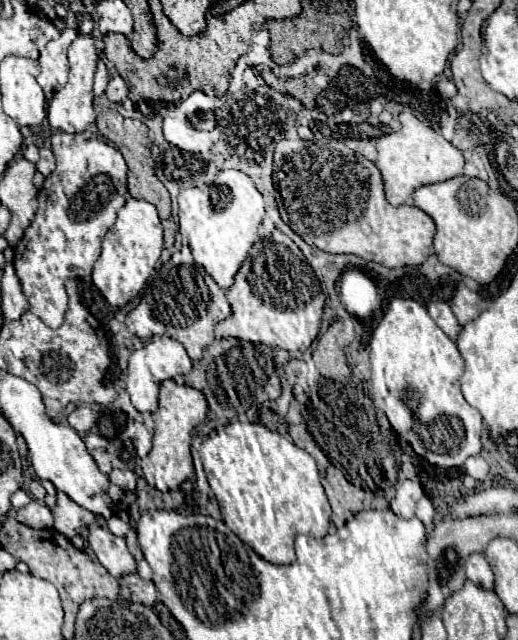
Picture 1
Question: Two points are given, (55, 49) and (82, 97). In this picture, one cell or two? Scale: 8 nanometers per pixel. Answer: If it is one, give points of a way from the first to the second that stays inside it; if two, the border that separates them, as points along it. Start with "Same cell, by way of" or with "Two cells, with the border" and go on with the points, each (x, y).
Two cells, with the border (47, 99), (51, 98), (54, 90), (66, 84), (70, 69), (68, 50), (72, 42), (79, 35)

